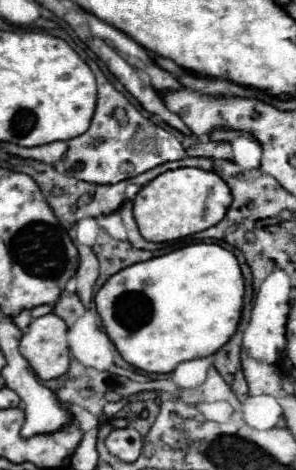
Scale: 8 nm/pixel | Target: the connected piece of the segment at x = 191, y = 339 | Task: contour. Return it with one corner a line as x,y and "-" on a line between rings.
200,242
124,268
110,276
110,280
96,292
94,302
106,334
128,364
148,374
168,374
180,362
212,356
234,336
240,322
242,296
244,278
236,256
220,244

